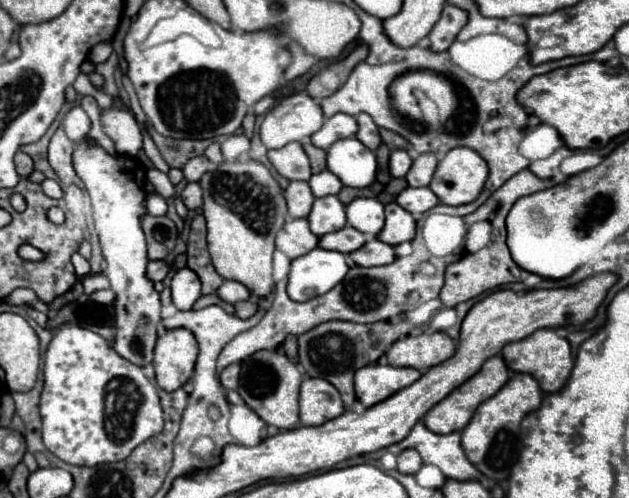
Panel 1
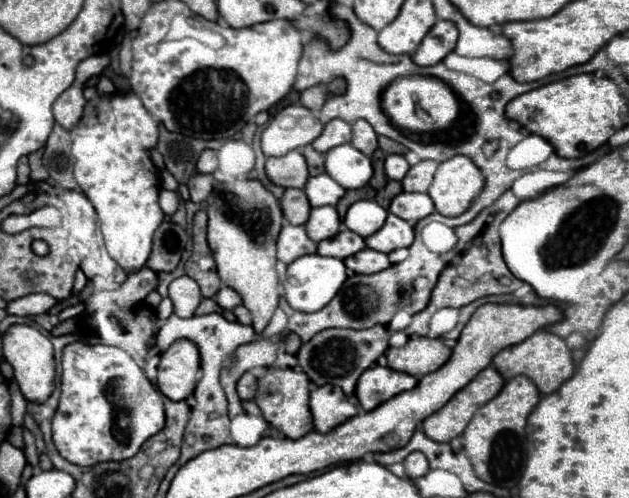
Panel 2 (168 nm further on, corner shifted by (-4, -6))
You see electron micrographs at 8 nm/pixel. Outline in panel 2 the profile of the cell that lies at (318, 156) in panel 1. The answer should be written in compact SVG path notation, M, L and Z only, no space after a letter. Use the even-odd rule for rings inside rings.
M307 144L307 146L303 148L303 156L307 158L309 174L311 174L311 176L317 176L317 174L323 174L323 172L325 172L325 156L319 154L311 144Z

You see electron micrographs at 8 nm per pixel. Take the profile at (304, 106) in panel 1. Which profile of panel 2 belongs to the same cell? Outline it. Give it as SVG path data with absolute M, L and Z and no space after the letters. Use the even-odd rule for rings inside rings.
M291 104L267 124L261 136L261 148L265 156L285 156L295 148L311 144L321 132L323 124L309 108Z

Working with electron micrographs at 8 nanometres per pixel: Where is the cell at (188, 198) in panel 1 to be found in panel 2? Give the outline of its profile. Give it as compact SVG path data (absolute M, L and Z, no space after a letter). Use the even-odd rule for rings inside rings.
M195 174L189 180L187 186L189 186L189 192L191 192L191 200L195 204L201 204L209 196L209 192L213 188L213 176L211 174Z

